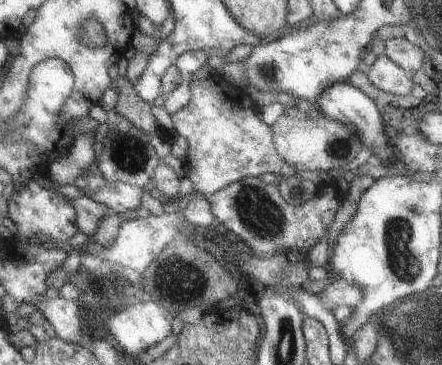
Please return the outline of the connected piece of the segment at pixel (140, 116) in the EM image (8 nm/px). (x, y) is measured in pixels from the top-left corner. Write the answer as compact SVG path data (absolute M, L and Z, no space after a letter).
M122 68L120 75L114 78L112 86L120 90L115 112L118 115L126 116L130 122L133 122L144 132L148 134L154 132L156 124L154 124L155 118L152 115L152 105L138 96L135 86L126 80L124 68Z

